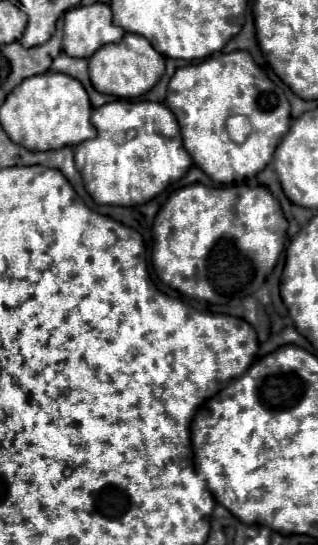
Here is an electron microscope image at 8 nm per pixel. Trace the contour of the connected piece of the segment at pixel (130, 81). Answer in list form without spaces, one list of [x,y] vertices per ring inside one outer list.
[[[125,34],[119,44],[107,44],[89,58],[89,76],[97,92],[117,98],[137,98],[149,92],[165,72],[165,58],[139,34]]]

